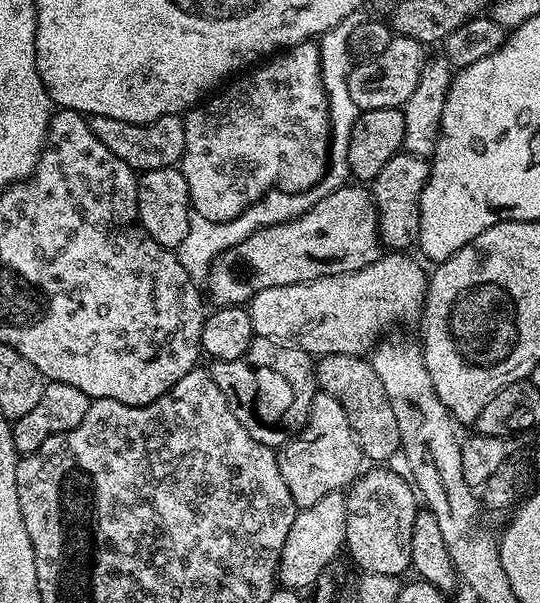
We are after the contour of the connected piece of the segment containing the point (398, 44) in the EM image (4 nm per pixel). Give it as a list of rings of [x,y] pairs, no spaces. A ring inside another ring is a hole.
[[[392,36],[389,47],[381,51],[381,55],[363,59],[352,68],[349,91],[353,95],[353,103],[357,103],[360,111],[364,109],[398,109],[413,95],[417,87],[417,79],[421,79],[421,71],[429,60],[428,50],[412,37]]]

